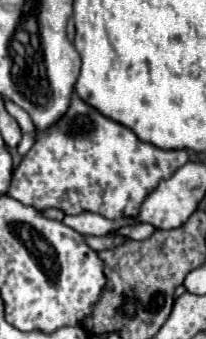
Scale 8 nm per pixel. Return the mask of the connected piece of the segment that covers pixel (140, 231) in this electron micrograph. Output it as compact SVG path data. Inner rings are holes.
M143 223L143 225L137 225L137 227L123 227L117 233L125 235L129 239L135 239L135 241L143 241L143 239L149 239L149 235L155 233L155 227L149 225L149 223Z

